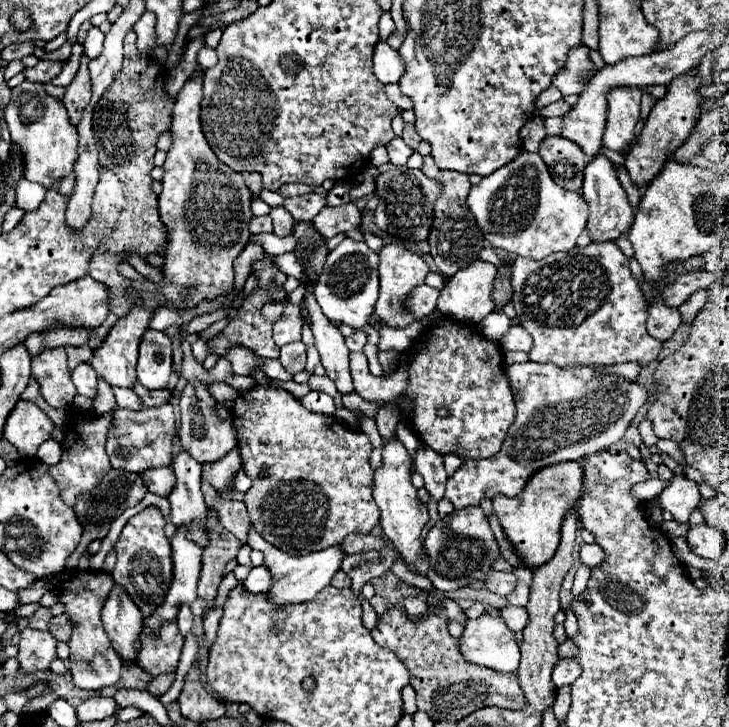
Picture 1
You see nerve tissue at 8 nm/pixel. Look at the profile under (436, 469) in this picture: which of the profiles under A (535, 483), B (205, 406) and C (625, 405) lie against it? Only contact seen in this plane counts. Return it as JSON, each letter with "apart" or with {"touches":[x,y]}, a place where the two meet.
{"A":"apart","B":"apart","C":{"touches":[445,486]}}

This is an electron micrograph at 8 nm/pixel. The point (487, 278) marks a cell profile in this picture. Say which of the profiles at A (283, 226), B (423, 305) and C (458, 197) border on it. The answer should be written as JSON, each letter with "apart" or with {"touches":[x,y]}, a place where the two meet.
{"A":"apart","B":{"touches":[437,298]},"C":{"touches":[463,267]}}

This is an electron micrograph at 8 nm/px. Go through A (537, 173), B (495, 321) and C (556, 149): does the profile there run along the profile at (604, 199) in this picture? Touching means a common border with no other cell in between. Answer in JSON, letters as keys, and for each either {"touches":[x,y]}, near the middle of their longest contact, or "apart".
{"A":{"touches":[587,207]},"B":"apart","C":{"touches":[583,176]}}

